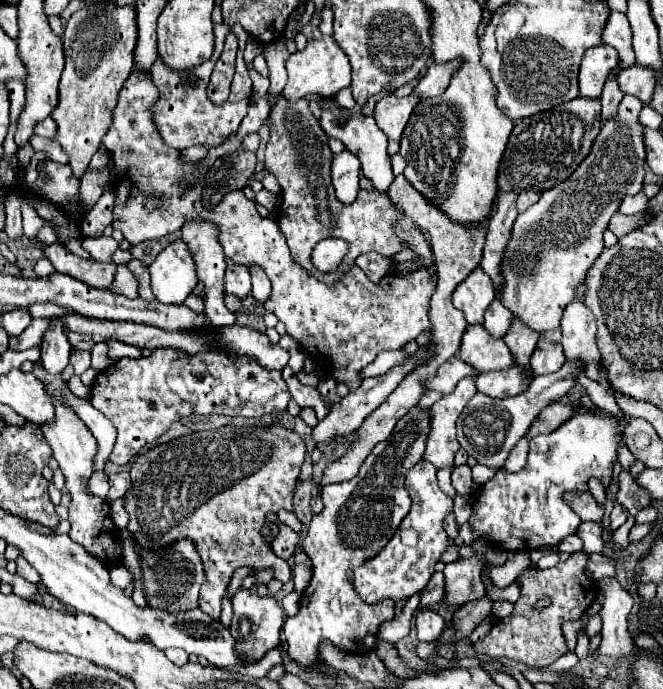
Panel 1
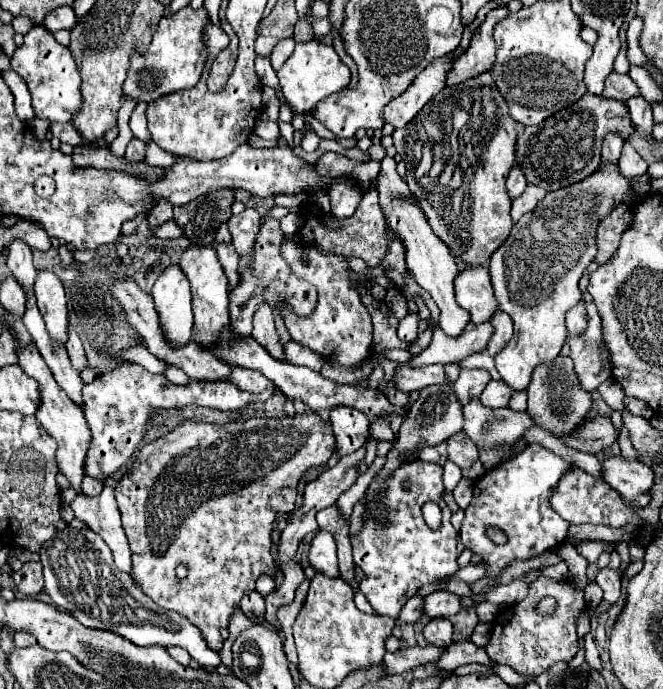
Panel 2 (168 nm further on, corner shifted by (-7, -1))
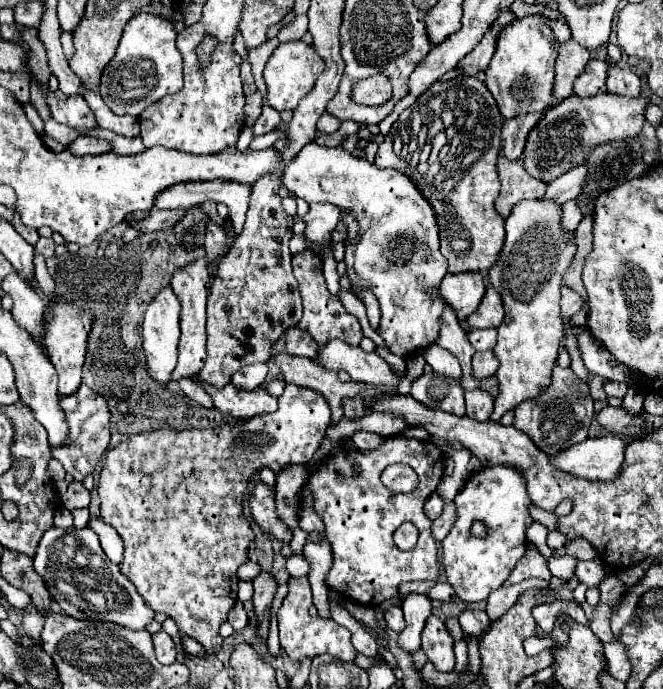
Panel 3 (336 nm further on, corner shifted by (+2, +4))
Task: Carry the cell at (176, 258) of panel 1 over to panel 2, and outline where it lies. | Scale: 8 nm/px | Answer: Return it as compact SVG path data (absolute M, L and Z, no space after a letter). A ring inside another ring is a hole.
M173 264L165 268L155 286L153 286L155 308L161 318L161 326L167 332L167 338L181 346L191 340L193 312L191 312L191 286L183 270Z

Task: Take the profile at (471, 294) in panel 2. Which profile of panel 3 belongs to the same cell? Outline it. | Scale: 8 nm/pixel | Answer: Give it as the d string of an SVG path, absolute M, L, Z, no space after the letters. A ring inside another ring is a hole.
M448 273L440 283L442 299L454 309L460 321L478 309L484 291L486 285L480 273L458 273L458 275Z

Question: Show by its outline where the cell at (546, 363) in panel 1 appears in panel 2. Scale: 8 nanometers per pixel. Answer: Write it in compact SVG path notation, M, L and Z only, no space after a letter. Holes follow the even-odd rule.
M557 356L553 362L539 364L533 370L531 384L527 388L529 406L527 410L537 418L537 426L545 430L569 430L569 426L577 426L581 418L591 410L591 394L577 386L577 376L573 374L573 362L569 356Z

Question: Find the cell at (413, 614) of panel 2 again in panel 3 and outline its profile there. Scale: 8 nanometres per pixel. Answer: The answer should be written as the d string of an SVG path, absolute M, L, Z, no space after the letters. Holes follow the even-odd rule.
M392 605L388 611L386 611L386 625L388 629L400 633L404 629L404 615L402 615L402 607L400 605Z

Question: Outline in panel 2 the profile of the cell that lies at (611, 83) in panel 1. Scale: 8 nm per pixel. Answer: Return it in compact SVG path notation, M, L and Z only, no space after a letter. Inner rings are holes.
M609 132L605 136L605 142L603 142L603 150L601 150L601 164L605 162L617 162L619 156L621 156L621 148L623 148L625 140L619 132Z

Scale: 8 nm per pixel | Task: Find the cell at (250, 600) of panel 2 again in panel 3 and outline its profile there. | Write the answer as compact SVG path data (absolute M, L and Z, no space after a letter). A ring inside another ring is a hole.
M238 601L238 603L230 609L230 613L228 613L228 623L234 627L234 631L242 631L242 629L248 625L248 615L246 615L246 611L244 611L244 607L242 607L242 601Z

